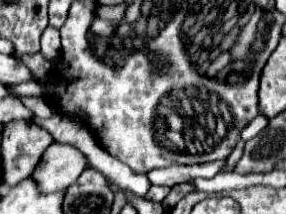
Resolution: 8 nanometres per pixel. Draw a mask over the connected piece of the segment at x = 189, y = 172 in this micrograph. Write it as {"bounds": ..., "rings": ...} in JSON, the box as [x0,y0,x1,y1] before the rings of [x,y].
{"bounds":[148,161,224,187],"rings":[[[224,161],[202,163],[202,165],[170,165],[166,169],[154,169],[148,173],[152,185],[168,185],[174,187],[178,183],[186,183],[194,177],[214,177],[224,167]]]}

